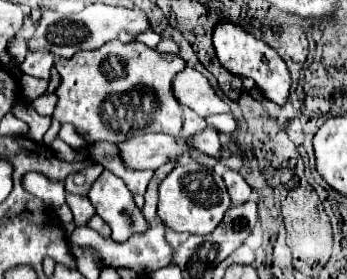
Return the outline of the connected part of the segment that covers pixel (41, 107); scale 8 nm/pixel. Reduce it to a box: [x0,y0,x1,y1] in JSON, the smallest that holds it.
[32,93,58,115]

